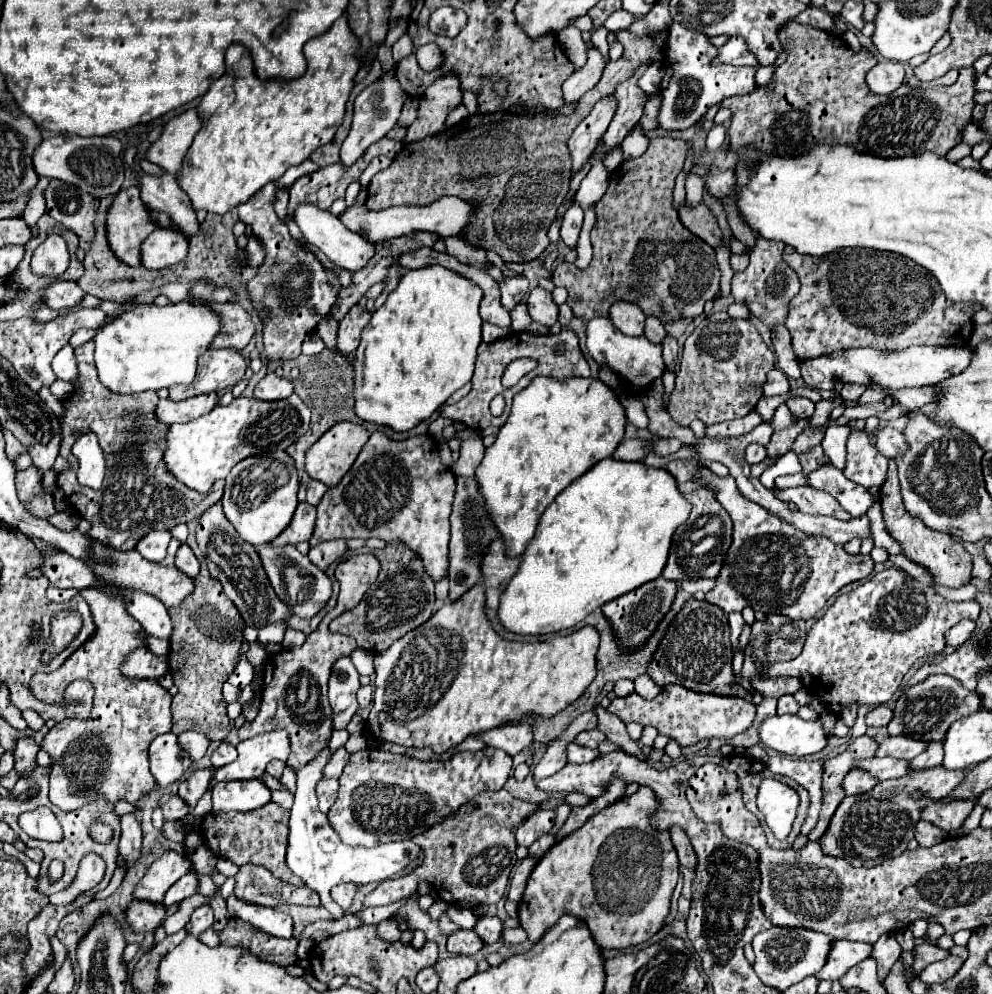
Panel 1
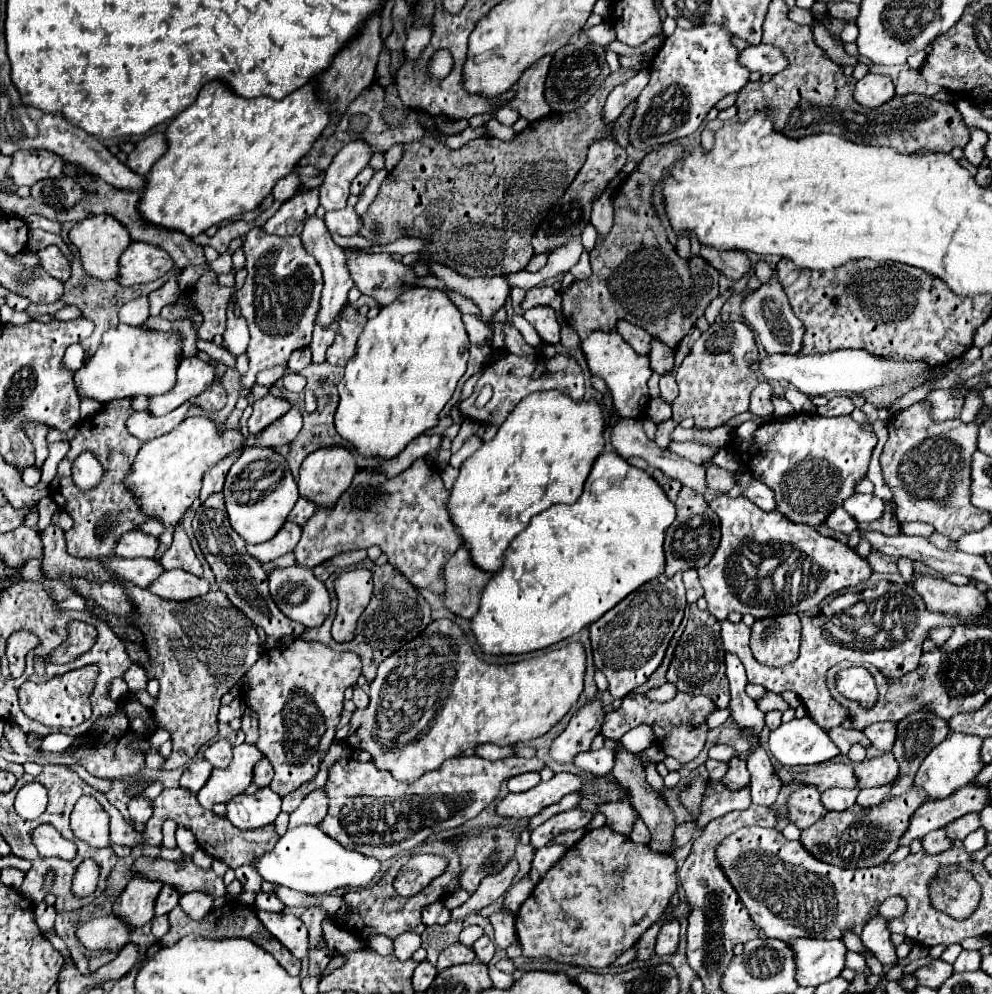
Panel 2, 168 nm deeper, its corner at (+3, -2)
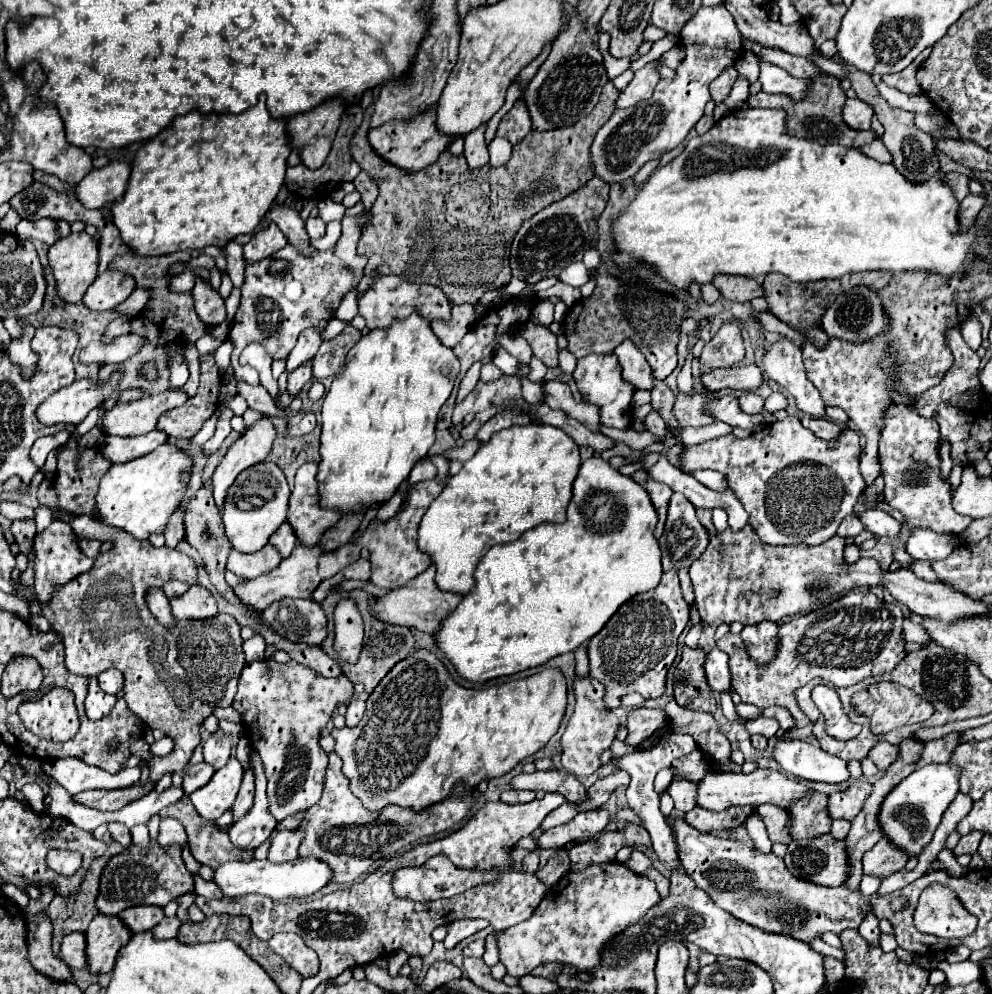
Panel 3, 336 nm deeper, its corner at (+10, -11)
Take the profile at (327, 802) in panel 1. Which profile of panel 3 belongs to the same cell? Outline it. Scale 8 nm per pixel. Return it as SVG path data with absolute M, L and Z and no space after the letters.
M282 830L272 838L270 850L268 850L268 860L274 864L284 864L292 862L298 858L298 846L302 842L300 832L296 830Z

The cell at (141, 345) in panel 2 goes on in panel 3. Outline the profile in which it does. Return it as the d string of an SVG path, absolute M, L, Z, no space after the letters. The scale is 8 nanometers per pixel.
M116 372L112 380L100 384L92 382L88 378L78 380L66 388L60 388L54 392L48 400L40 404L36 410L36 416L42 424L52 426L52 424L80 424L90 410L98 408L102 400L114 390L122 376Z

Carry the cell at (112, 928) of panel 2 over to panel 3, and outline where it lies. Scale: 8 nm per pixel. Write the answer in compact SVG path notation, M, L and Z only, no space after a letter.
M72 932L68 936L64 936L62 940L62 948L58 958L62 958L64 964L68 964L70 968L84 968L86 962L86 940L82 932Z

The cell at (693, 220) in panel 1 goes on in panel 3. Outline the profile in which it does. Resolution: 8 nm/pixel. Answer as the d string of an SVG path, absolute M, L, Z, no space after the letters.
M716 276L714 286L722 292L724 298L732 302L750 302L752 298L766 296L764 288L754 280L754 278L744 278L744 276Z

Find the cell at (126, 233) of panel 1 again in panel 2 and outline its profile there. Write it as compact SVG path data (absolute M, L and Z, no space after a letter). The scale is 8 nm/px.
M111 215L87 217L69 231L71 243L77 247L85 271L97 279L115 279L119 275L119 255L123 255L123 251L131 243L131 237L127 235L127 229L123 227L123 223L109 217Z

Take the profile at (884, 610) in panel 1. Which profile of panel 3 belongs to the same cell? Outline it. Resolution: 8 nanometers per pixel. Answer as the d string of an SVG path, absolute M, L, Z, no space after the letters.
M850 592L824 608L784 622L780 626L780 648L776 648L776 656L768 666L752 662L742 638L736 634L728 632L722 636L718 648L730 656L732 690L740 694L742 702L756 704L758 708L786 708L796 720L794 728L798 730L808 724L808 718L800 712L794 692L814 678L822 678L832 686L852 686L862 678L892 672L906 654L902 622L904 616L898 604L878 600L872 592Z

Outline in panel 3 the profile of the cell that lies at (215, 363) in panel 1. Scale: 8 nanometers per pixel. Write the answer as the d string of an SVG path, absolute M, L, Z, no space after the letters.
M168 390L156 396L122 402L102 416L100 426L108 436L140 436L154 430L160 414L182 406L186 400L188 398L184 392Z

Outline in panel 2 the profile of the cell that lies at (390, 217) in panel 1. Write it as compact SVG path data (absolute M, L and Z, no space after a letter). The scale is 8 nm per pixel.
M345 207L339 211L327 211L325 213L325 225L333 233L349 237L349 235L357 235L361 231L363 221L359 215L355 215L353 207Z

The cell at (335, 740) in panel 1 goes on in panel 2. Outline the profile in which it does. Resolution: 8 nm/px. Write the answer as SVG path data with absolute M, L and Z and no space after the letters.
M269 787L259 789L255 795L235 795L227 801L227 819L241 829L255 829L269 825L281 811L281 797Z

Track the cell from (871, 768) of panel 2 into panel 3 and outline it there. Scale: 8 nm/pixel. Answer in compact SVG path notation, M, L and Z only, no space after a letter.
M864 780L852 782L844 792L834 792L828 800L828 816L832 816L832 820L854 820L856 814L862 810L864 802L868 800L870 792L872 784Z

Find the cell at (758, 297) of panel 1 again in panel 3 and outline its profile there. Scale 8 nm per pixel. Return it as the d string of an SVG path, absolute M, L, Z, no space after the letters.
M788 338L774 344L764 356L764 370L768 378L778 382L796 398L798 410L812 418L826 418L820 392L816 392L816 386L806 378L802 352Z

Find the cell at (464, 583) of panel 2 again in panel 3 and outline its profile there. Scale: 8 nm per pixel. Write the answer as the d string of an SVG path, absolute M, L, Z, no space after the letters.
M430 566L426 572L412 578L408 584L396 588L384 596L376 596L370 606L370 614L376 620L380 618L384 624L406 626L410 630L420 630L420 632L434 632L438 628L440 620L446 618L460 604L460 600L462 600L460 594L450 594L450 592L438 590L438 586L434 582L434 566Z

